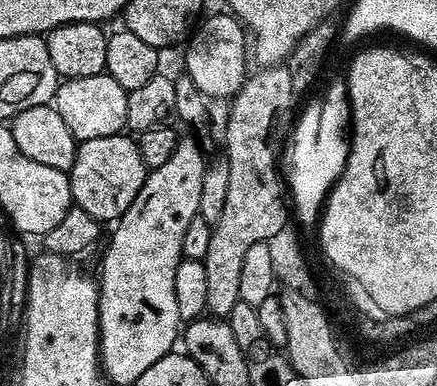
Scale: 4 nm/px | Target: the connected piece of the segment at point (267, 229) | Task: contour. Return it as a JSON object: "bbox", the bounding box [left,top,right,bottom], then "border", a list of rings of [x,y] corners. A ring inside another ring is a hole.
{"bbox":[205,64,295,319],"border":[[[284,64],[271,65],[268,67],[261,67],[256,70],[258,73],[250,72],[244,83],[241,85],[241,90],[238,91],[234,97],[228,102],[229,118],[225,121],[225,150],[224,156],[228,158],[230,163],[230,178],[227,184],[227,197],[224,200],[223,213],[219,217],[219,221],[211,225],[211,243],[207,246],[207,255],[205,256],[205,270],[207,271],[207,303],[205,308],[208,316],[220,317],[227,319],[231,315],[231,307],[235,307],[235,303],[240,301],[239,295],[239,278],[241,278],[243,268],[243,258],[247,256],[247,250],[253,246],[254,243],[266,243],[273,235],[278,234],[280,230],[291,221],[291,209],[287,204],[287,189],[283,184],[283,173],[277,170],[277,156],[282,156],[283,146],[286,144],[287,138],[295,124],[295,109],[293,113],[293,96],[295,90],[291,85],[291,76]]]}

